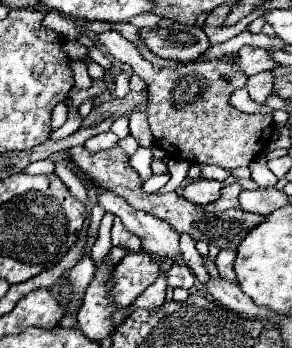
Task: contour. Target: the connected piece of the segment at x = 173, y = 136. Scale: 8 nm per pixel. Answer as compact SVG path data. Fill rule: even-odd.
M103 32L97 36L97 42L119 62L131 64L135 74L147 82L147 122L157 146L171 158L235 170L245 168L257 154L265 152L275 128L273 116L261 112L245 114L229 104L229 94L245 82L239 68L229 68L231 58L191 62L179 68L155 68L119 32Z

